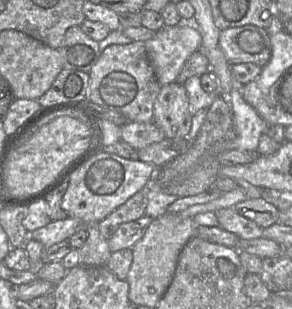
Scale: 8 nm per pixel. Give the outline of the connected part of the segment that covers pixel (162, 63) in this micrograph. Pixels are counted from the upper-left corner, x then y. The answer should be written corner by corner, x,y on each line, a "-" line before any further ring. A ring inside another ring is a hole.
181,21
174,26
164,26
154,37
145,42
146,53
161,86
175,82
183,64
195,51
200,50
202,37
191,22

